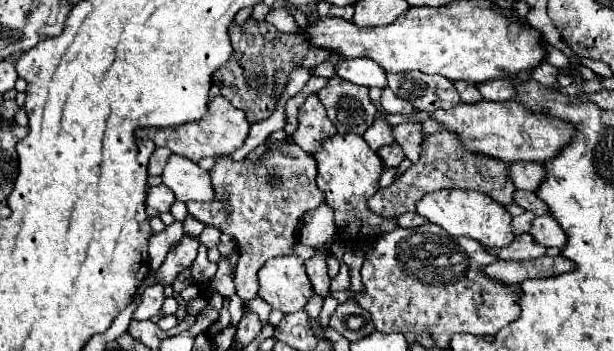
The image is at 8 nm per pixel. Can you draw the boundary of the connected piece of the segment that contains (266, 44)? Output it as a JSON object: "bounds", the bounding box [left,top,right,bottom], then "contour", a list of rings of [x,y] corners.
{"bounds":[214,20,332,124],"contour":[[[252,20],[246,22],[246,26],[230,26],[230,38],[232,38],[232,56],[230,60],[214,72],[214,84],[220,86],[222,96],[232,102],[232,106],[246,112],[246,118],[250,124],[262,122],[272,116],[274,112],[274,100],[270,98],[272,86],[274,86],[274,72],[284,68],[286,72],[292,70],[292,62],[298,62],[304,68],[314,68],[328,60],[332,54],[330,50],[322,50],[320,46],[310,46],[310,38],[302,32],[294,34],[282,34],[272,24],[254,24]]]}

